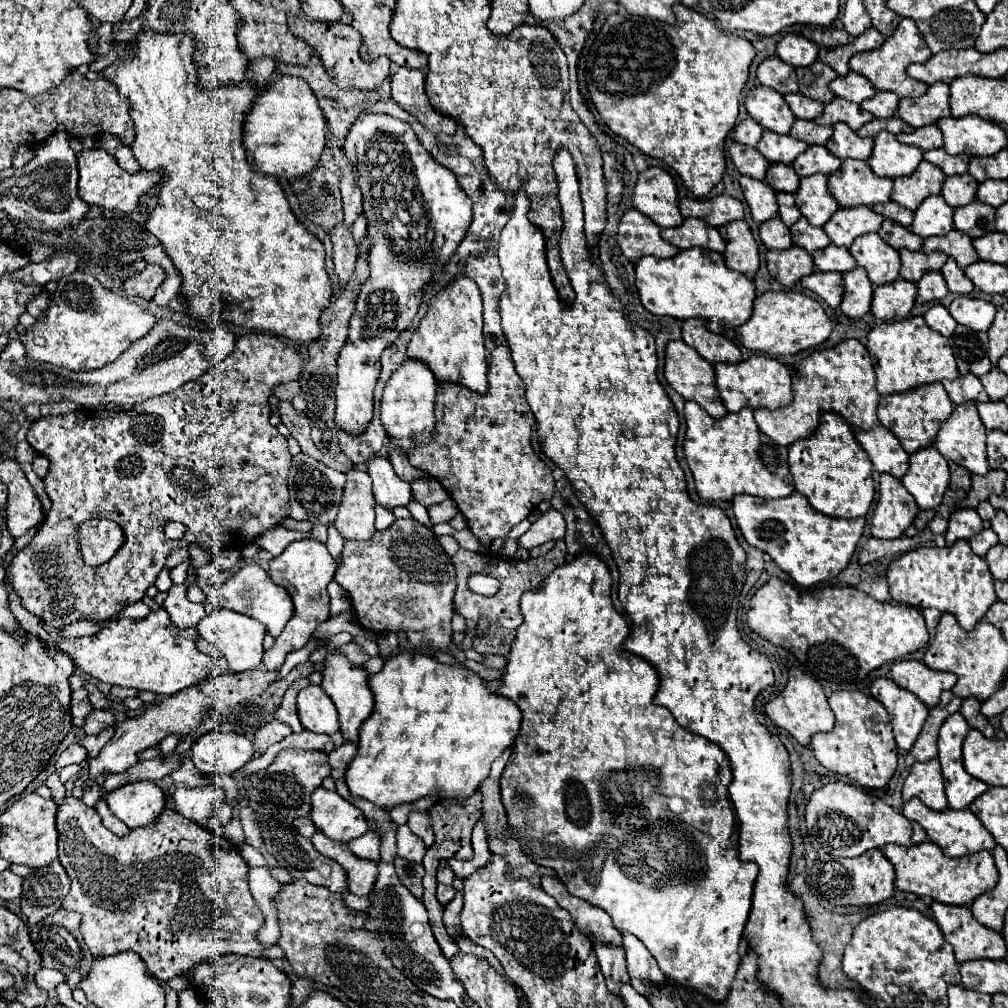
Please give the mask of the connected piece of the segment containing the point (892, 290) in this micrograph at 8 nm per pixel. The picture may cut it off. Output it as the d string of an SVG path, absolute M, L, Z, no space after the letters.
M895 279L893 283L879 285L873 289L871 313L877 319L903 319L913 309L917 295L917 285L905 279Z

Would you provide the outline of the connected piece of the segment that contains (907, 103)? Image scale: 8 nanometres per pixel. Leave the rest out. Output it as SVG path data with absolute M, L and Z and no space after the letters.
M933 83L929 85L927 93L913 99L903 97L897 107L897 117L909 123L911 127L925 127L933 125L941 117L949 117L949 85L947 83Z

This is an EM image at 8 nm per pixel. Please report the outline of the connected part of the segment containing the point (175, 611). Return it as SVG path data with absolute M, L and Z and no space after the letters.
M173 585L167 593L167 599L163 603L163 609L169 613L171 621L179 629L189 629L195 627L205 615L207 615L207 605L199 605L187 599L187 587L185 585Z

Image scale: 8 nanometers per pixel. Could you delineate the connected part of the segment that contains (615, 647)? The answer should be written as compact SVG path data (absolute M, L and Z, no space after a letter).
M591 553L577 555L573 561L559 565L537 589L537 593L525 593L521 597L521 613L525 621L519 625L515 643L511 645L505 673L501 675L501 687L495 691L501 697L511 699L523 713L521 731L513 743L513 759L501 775L501 801L507 813L507 823L513 827L513 837L521 841L523 853L537 865L551 867L565 883L571 895L589 901L595 907L607 911L613 919L613 927L619 933L633 933L645 943L651 955L657 959L663 975L679 987L695 989L707 999L721 1003L731 989L731 981L739 967L739 941L749 917L753 883L757 879L757 865L737 859L737 843L731 843L735 833L735 813L729 801L727 787L731 783L731 767L727 755L715 747L715 743L685 731L675 723L669 709L653 703L659 689L657 671L641 657L623 649L623 641L629 637L629 625L611 603L611 575L607 565Z

